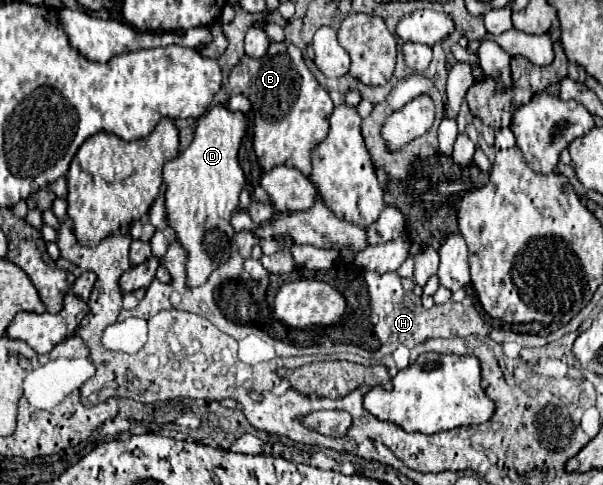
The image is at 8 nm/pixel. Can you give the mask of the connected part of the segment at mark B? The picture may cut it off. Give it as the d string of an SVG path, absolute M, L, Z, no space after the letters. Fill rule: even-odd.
M284 40L280 44L272 42L268 52L262 58L242 56L240 62L230 72L230 92L232 94L244 94L252 104L252 112L254 112L252 148L254 148L254 154L258 158L258 164L262 166L262 170L270 172L274 166L286 164L286 166L300 170L308 178L312 174L312 164L310 164L312 148L326 138L328 128L330 128L328 118L330 118L334 106L332 106L328 92L318 84L318 80L308 70L308 66L302 58L302 52L294 44Z

